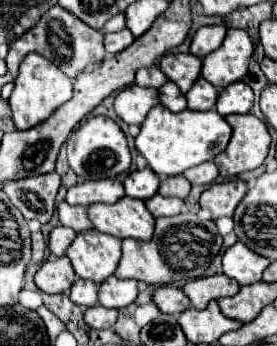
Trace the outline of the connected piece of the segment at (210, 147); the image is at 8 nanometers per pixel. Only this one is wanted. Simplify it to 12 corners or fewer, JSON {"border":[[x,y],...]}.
{"border":[[155,105],[135,147],[159,177],[225,151],[215,111]]}

